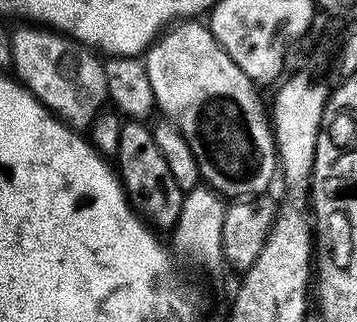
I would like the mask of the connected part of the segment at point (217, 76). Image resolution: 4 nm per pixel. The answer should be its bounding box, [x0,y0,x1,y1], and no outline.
[143,18,278,198]

